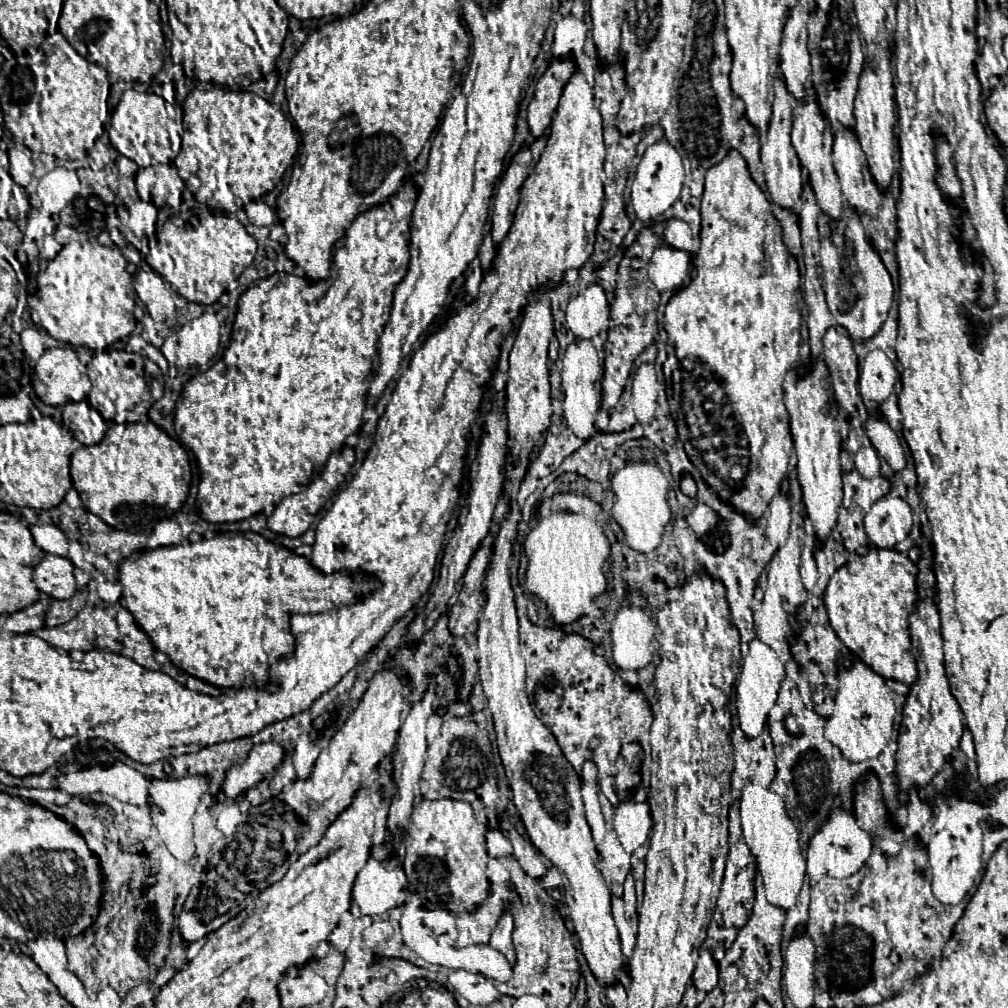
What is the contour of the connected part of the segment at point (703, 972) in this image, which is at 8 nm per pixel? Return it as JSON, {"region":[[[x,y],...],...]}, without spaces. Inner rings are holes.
{"region":[[[708,947],[700,949],[700,957],[696,961],[696,967],[694,967],[694,973],[692,973],[692,981],[704,983],[706,989],[716,987],[716,983],[718,983],[718,965],[716,965],[716,961],[714,961],[714,957],[712,957]]]}

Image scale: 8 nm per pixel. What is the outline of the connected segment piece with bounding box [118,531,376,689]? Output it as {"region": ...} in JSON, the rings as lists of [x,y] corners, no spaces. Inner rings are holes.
{"region":[[[238,531],[219,533],[214,537],[201,538],[199,541],[186,541],[186,543],[176,543],[176,545],[168,545],[168,547],[158,547],[158,549],[148,549],[148,551],[140,551],[136,555],[132,555],[130,559],[126,559],[120,569],[118,569],[118,583],[122,587],[122,601],[124,601],[124,609],[130,613],[130,617],[136,621],[136,625],[142,629],[142,633],[148,637],[148,641],[152,643],[155,650],[161,651],[164,655],[168,655],[170,662],[180,667],[182,671],[186,671],[188,675],[194,675],[202,681],[208,681],[216,687],[242,687],[242,685],[270,685],[272,689],[276,689],[270,681],[272,677],[272,665],[278,661],[284,661],[288,655],[292,655],[296,651],[296,637],[294,633],[290,633],[290,617],[296,613],[320,613],[320,611],[330,611],[342,605],[352,605],[354,601],[358,601],[364,593],[372,591],[376,587],[376,583],[372,579],[360,579],[360,577],[350,577],[348,573],[332,573],[326,575],[322,571],[318,571],[316,567],[312,567],[306,559],[294,555],[292,551],[266,541],[264,537],[260,537],[254,531]]]}

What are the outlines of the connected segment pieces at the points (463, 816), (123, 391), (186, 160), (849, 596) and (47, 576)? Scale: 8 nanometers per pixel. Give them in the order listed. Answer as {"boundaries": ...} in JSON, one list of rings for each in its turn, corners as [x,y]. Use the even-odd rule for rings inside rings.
{"boundaries":[[[[422,799],[414,805],[406,837],[410,845],[402,861],[408,877],[408,891],[422,897],[426,909],[470,911],[484,899],[488,889],[486,877],[486,825],[478,819],[472,805],[456,799]]],[[[102,351],[88,363],[88,377],[92,379],[92,391],[88,403],[106,419],[114,423],[136,423],[164,393],[164,375],[160,367],[140,353],[126,351]]],[[[213,86],[206,90],[191,90],[182,107],[182,151],[174,159],[174,165],[194,199],[212,209],[236,211],[246,203],[260,199],[274,189],[282,173],[294,163],[294,157],[298,154],[298,135],[291,119],[264,97],[246,90],[233,91]]],[[[872,549],[868,555],[856,557],[838,569],[824,591],[828,625],[842,641],[846,651],[876,671],[876,675],[900,681],[908,687],[918,679],[908,631],[908,617],[912,615],[920,597],[916,577],[918,565],[914,565],[902,553]]],[[[44,555],[32,569],[32,583],[38,591],[52,599],[68,599],[74,595],[72,565],[68,559]]]]}

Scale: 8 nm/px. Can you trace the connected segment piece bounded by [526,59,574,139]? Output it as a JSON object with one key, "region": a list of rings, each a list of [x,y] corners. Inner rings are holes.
{"region":[[[558,59],[548,67],[548,71],[538,81],[534,99],[530,101],[526,111],[526,121],[534,139],[542,139],[544,133],[548,131],[558,97],[564,89],[564,83],[572,75],[572,71],[574,71],[572,59]]]}

